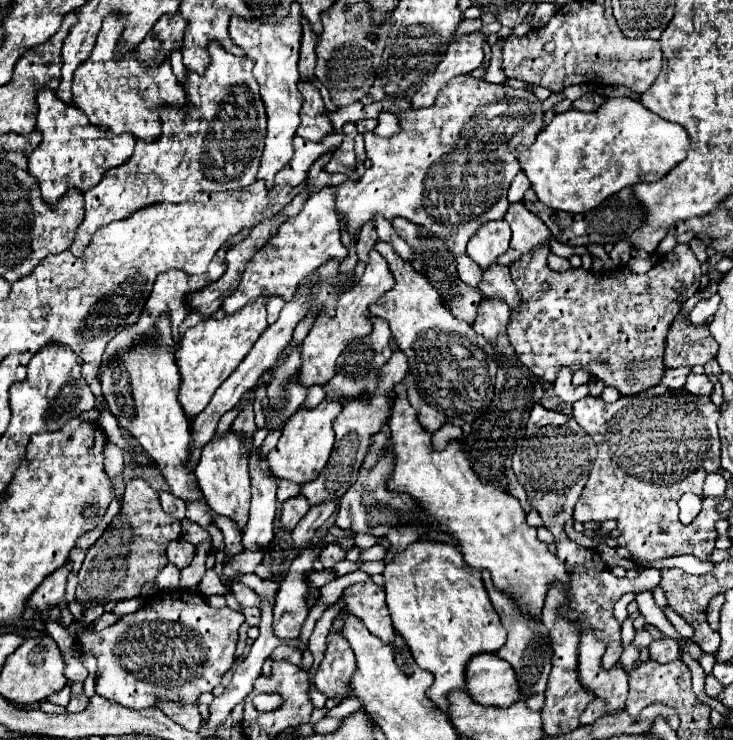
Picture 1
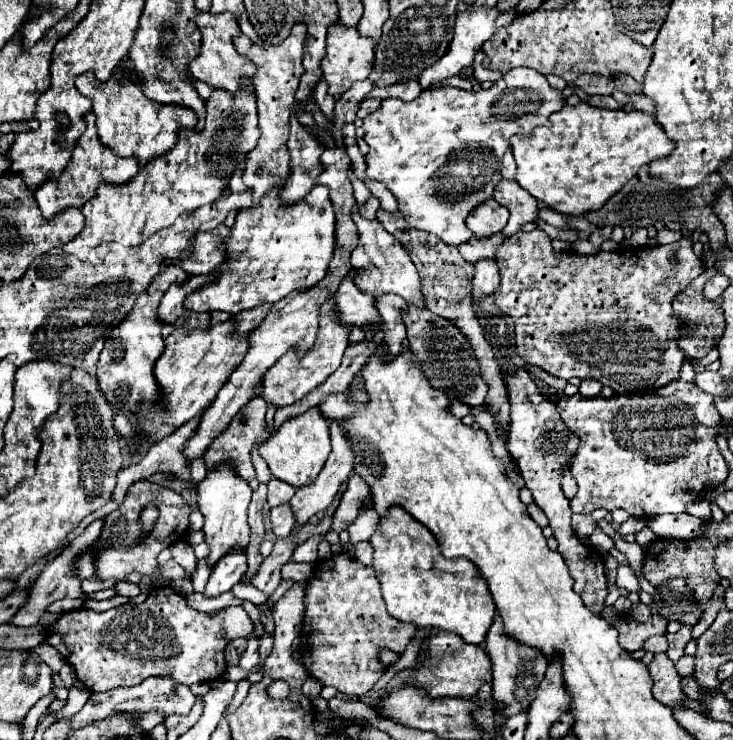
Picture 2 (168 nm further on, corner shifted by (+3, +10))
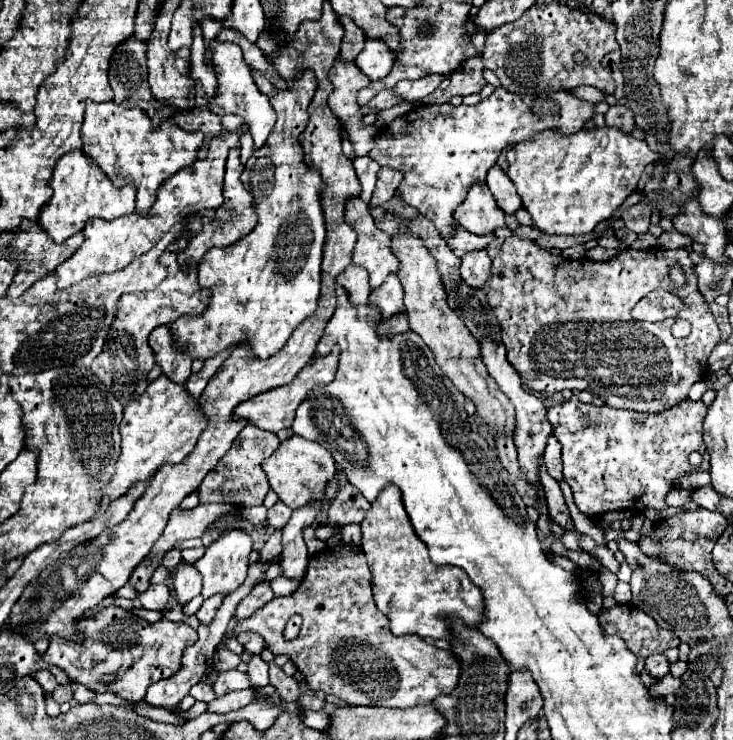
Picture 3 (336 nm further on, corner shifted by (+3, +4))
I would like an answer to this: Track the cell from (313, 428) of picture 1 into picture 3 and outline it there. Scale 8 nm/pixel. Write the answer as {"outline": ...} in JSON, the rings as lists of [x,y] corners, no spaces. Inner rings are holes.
{"outline":[[[292,434],[278,446],[278,450],[268,460],[264,460],[262,468],[268,476],[270,488],[278,494],[278,498],[290,508],[300,508],[308,504],[312,498],[320,500],[326,482],[334,476],[336,464],[332,460],[332,454],[320,442],[306,440],[298,434]]]}

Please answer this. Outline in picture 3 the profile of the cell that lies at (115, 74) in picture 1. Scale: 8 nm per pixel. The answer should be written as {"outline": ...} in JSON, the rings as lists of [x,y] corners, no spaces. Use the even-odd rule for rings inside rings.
{"outline":[[[88,100],[86,118],[82,124],[82,140],[84,154],[94,158],[94,162],[116,186],[134,184],[138,188],[136,210],[144,214],[154,204],[160,184],[196,160],[196,150],[202,146],[204,134],[184,132],[182,128],[176,128],[170,118],[162,120],[162,124],[154,128],[150,116],[144,110],[128,110],[116,102],[96,104]]]}

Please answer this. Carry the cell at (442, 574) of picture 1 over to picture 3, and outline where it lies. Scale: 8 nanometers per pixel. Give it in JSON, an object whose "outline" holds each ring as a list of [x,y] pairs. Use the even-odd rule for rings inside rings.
{"outline":[[[396,486],[384,488],[364,518],[362,550],[372,572],[376,606],[390,618],[390,630],[394,634],[444,638],[446,642],[454,644],[456,638],[450,632],[450,622],[454,618],[462,620],[470,628],[478,628],[482,624],[486,610],[480,588],[476,588],[476,584],[472,584],[468,574],[464,574],[460,568],[436,566],[430,562],[428,546],[416,536]]]}

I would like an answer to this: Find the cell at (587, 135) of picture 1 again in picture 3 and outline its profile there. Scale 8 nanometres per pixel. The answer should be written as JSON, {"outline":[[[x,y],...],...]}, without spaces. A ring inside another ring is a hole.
{"outline":[[[582,128],[572,136],[560,136],[558,132],[540,132],[536,140],[524,140],[514,144],[506,158],[510,162],[508,176],[514,182],[524,208],[532,214],[534,226],[546,234],[590,234],[596,224],[608,220],[612,212],[634,192],[646,164],[660,160],[660,154],[650,150],[646,140],[638,140],[620,128]]]}

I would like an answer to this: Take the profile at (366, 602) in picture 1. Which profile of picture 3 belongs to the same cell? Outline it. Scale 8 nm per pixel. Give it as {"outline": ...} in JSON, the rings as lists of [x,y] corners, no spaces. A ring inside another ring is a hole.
{"outline":[[[326,548],[324,552],[314,554],[308,562],[306,576],[302,578],[298,590],[290,596],[270,600],[258,612],[240,620],[234,626],[232,634],[238,636],[240,632],[258,632],[274,654],[290,656],[290,660],[302,672],[304,680],[312,690],[334,694],[336,698],[344,700],[348,706],[408,708],[408,706],[430,704],[436,696],[450,694],[456,688],[462,672],[462,664],[452,650],[430,646],[420,636],[412,636],[412,634],[394,636],[390,632],[388,618],[382,612],[378,612],[374,604],[372,588],[370,588],[370,568],[360,548],[342,548],[342,550]],[[294,614],[300,614],[304,618],[304,624],[300,628],[298,638],[286,642],[282,638],[282,630]]]}

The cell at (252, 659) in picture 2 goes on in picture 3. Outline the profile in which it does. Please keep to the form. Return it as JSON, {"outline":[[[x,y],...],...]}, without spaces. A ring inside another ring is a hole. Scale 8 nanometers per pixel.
{"outline":[[[228,670],[228,672],[218,672],[218,680],[214,682],[214,692],[216,696],[224,696],[232,690],[244,690],[250,688],[248,684],[248,674],[238,672],[238,670]]]}

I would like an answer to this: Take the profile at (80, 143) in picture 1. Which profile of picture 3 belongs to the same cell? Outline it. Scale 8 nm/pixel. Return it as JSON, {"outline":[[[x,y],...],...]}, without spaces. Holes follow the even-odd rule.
{"outline":[[[80,150],[68,152],[68,156],[62,156],[56,162],[50,186],[52,186],[54,194],[52,194],[52,200],[48,200],[48,204],[44,204],[38,224],[58,244],[64,242],[66,238],[70,238],[72,234],[78,234],[84,228],[86,220],[90,220],[90,218],[112,220],[112,218],[134,212],[136,188],[132,188],[132,186],[116,188],[112,184],[112,180],[108,180],[108,176],[104,176],[104,172],[100,172],[100,168],[96,168],[92,164],[92,160],[88,160],[88,156],[84,156],[84,152],[80,152]]]}

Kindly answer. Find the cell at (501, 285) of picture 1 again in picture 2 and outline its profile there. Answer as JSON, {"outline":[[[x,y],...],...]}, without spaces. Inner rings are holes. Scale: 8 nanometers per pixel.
{"outline":[[[492,234],[488,238],[480,238],[480,236],[472,236],[468,242],[460,244],[458,250],[462,254],[462,258],[470,264],[474,264],[480,258],[494,258],[496,246],[500,246],[500,242],[504,240],[502,234]]]}

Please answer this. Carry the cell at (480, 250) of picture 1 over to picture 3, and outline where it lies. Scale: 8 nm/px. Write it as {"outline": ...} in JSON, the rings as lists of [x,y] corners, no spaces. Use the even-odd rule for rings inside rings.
{"outline":[[[474,184],[470,188],[466,200],[460,204],[460,208],[456,208],[454,218],[462,228],[478,236],[506,228],[506,214],[500,212],[486,184]]]}

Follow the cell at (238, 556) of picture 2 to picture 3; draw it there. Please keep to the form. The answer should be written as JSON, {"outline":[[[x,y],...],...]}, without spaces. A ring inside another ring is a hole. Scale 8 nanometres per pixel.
{"outline":[[[210,596],[208,600],[204,600],[204,604],[200,606],[200,610],[196,612],[196,618],[198,618],[200,622],[208,624],[208,622],[214,618],[214,614],[216,614],[218,606],[222,604],[222,600],[224,600],[224,596]]]}

